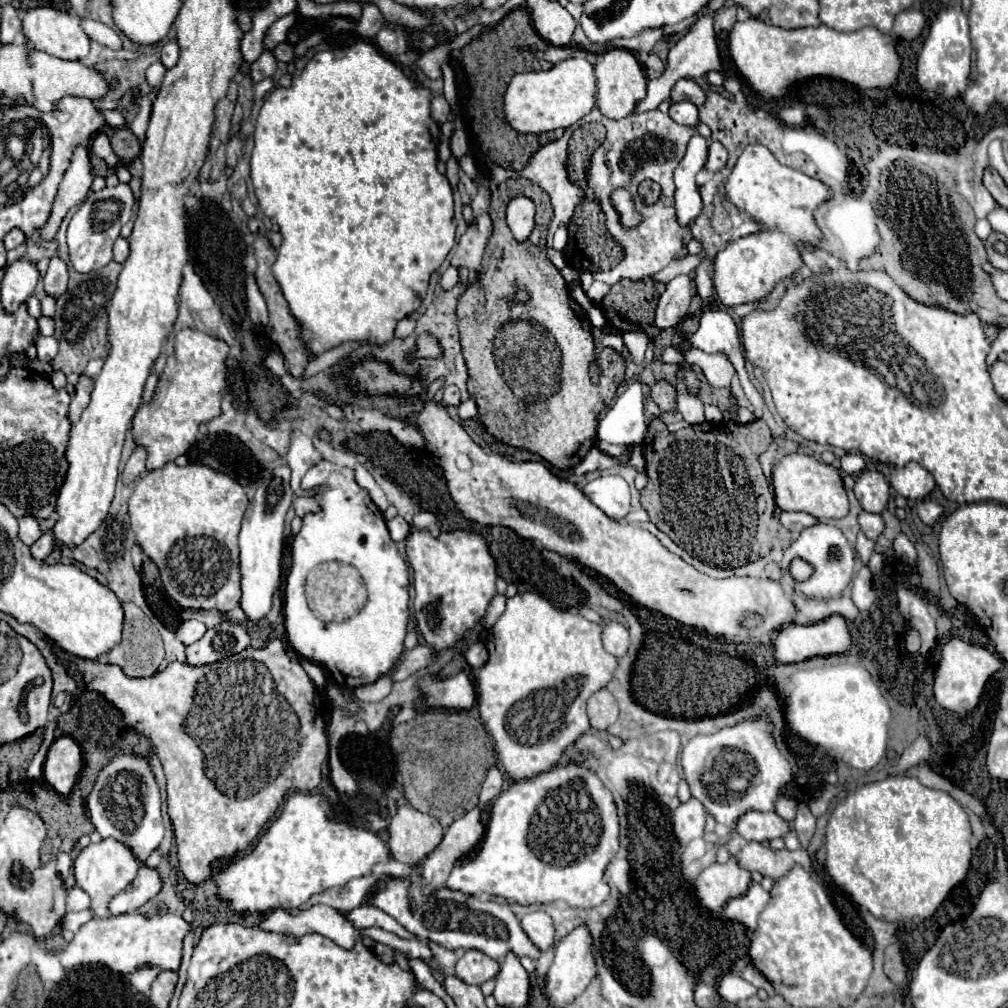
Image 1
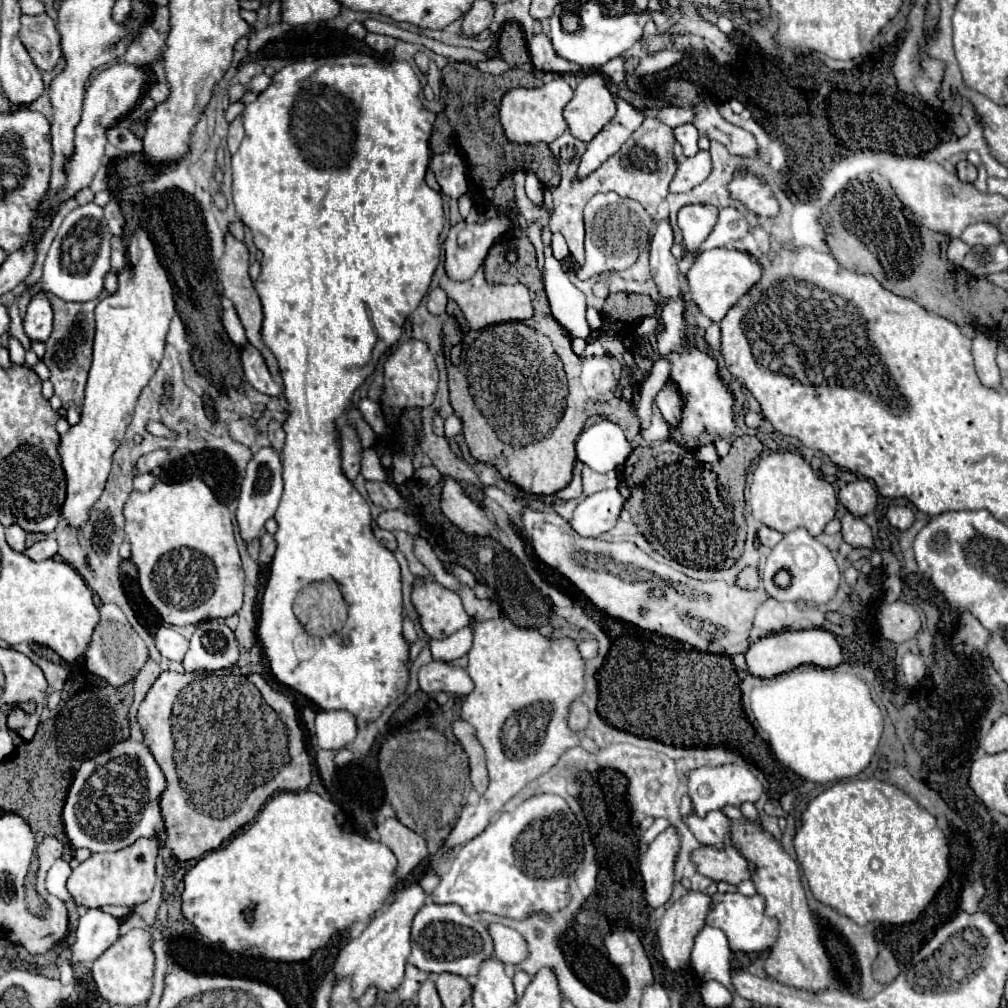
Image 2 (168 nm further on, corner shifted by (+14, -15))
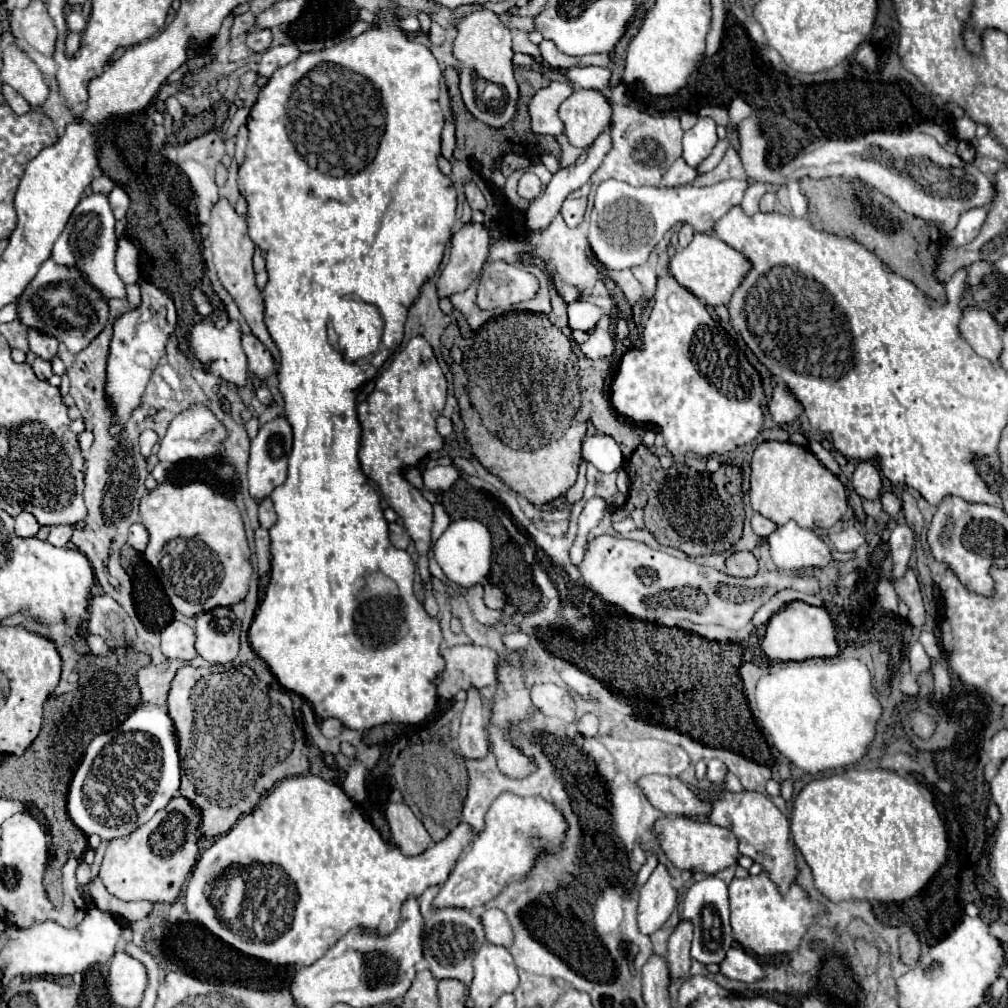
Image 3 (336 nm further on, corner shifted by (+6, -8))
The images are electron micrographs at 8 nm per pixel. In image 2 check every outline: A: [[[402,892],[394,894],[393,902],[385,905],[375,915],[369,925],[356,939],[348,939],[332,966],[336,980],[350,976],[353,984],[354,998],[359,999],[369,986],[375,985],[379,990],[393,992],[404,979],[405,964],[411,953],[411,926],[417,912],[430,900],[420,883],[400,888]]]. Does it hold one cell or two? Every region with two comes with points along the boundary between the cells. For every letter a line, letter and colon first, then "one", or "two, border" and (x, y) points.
A: one

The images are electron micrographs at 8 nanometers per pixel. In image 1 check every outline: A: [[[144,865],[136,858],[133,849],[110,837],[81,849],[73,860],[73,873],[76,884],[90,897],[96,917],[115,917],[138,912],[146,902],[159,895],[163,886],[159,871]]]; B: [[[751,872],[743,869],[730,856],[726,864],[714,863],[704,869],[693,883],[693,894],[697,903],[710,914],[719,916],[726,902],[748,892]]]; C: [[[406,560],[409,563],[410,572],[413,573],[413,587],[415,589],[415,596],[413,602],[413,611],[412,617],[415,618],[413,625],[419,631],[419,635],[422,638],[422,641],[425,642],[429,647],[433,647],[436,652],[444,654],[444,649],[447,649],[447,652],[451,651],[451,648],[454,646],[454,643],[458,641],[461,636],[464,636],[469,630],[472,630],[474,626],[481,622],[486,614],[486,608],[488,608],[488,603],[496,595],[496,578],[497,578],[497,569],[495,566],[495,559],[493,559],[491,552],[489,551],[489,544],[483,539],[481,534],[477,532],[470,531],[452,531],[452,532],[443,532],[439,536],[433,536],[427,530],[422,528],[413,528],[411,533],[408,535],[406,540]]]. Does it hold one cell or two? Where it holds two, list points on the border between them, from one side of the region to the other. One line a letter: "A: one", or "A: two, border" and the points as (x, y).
A: two, border (143, 866), (138, 870), (134, 880), (107, 903), (109, 915)
B: one
C: one

